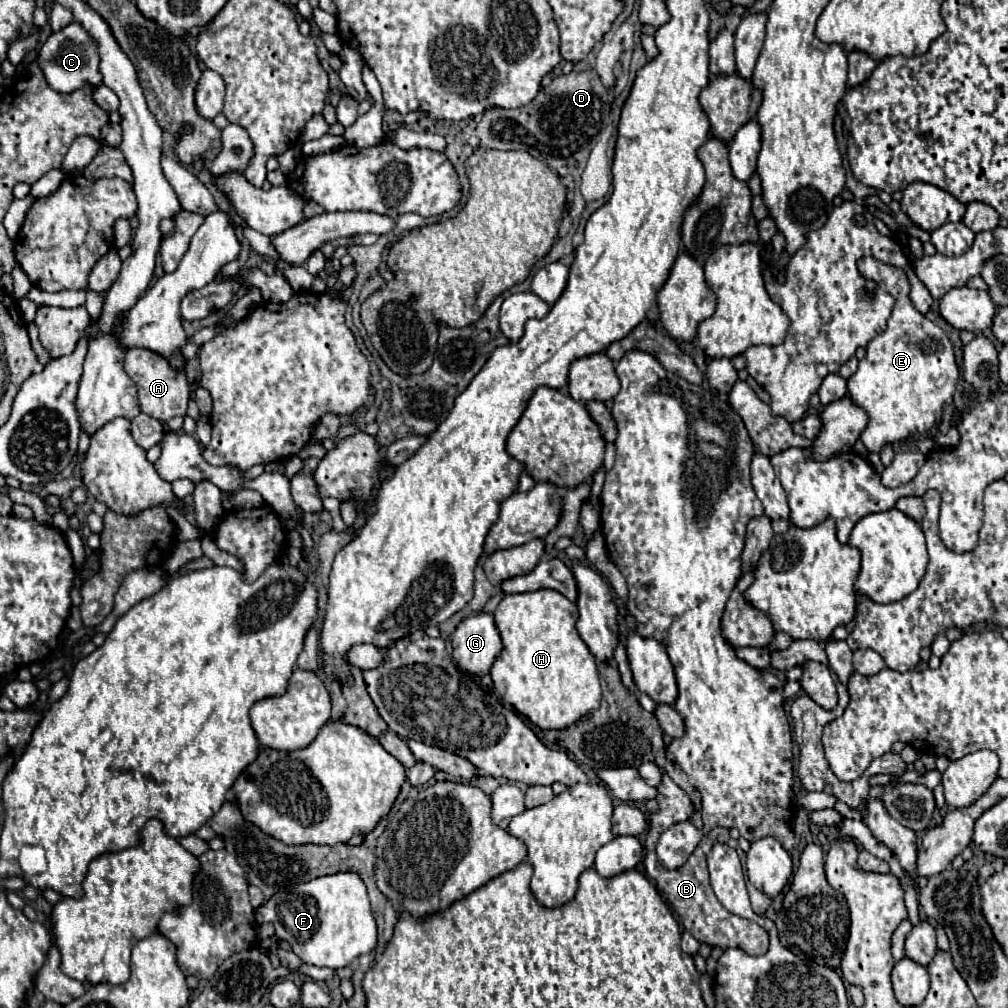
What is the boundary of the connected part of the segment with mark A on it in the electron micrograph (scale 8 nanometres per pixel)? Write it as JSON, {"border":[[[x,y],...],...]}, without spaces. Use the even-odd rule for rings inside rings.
{"border":[[[130,348],[124,358],[124,370],[138,388],[140,408],[162,424],[174,416],[186,416],[186,404],[190,400],[190,384],[184,368],[174,368],[160,354],[146,348]]]}

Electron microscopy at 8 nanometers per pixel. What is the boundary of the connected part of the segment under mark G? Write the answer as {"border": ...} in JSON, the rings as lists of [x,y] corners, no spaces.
{"border":[[[478,612],[462,620],[452,634],[452,648],[452,658],[462,670],[476,676],[488,674],[502,652],[492,614]]]}

